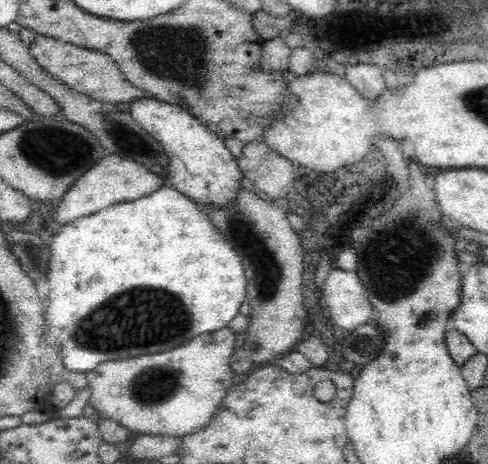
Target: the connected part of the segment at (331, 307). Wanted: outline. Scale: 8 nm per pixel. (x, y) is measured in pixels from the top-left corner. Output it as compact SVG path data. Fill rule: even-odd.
M335 266L321 288L321 302L330 312L330 319L338 332L351 331L374 316L368 289L362 284L356 271L345 271Z

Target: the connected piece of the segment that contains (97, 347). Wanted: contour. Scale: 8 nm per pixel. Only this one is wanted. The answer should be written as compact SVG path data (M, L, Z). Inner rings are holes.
M168 186L159 187L152 194L144 196L136 201L119 203L108 206L96 214L78 218L62 225L62 231L53 240L49 241L52 249L52 258L48 268L47 284L49 284L48 303L44 310L44 318L47 321L46 341L50 345L58 347L58 353L62 355L62 362L67 372L91 371L98 363L107 360L118 360L128 356L142 356L142 354L156 354L166 352L184 345L200 334L229 326L235 316L240 315L240 306L247 295L247 284L242 259L237 251L222 236L222 233L214 226L207 213L194 201L190 201L184 194Z

